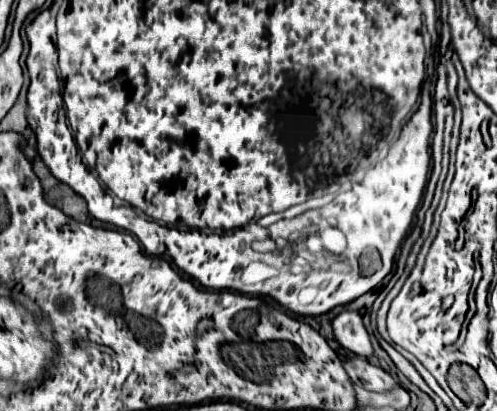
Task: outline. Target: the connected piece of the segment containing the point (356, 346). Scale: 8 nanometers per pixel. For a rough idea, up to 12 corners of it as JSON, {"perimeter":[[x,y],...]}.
{"perimeter":[[341,311],[333,321],[335,341],[369,359],[369,333],[355,311]]}

